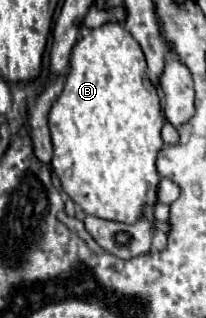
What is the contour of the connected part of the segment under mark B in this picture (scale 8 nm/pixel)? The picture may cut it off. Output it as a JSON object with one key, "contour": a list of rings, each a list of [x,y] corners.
{"contour":[[[104,23],[74,45],[64,91],[52,105],[48,121],[54,145],[50,164],[60,177],[62,189],[88,215],[120,223],[136,223],[142,219],[144,207],[158,201],[156,191],[160,185],[160,173],[156,169],[156,157],[164,145],[160,135],[164,115],[156,87],[146,75],[144,53],[120,23]]]}

